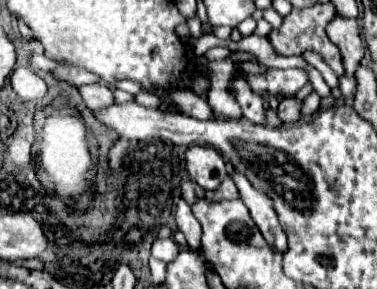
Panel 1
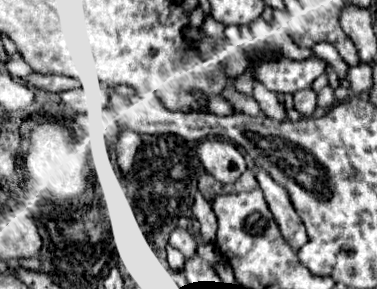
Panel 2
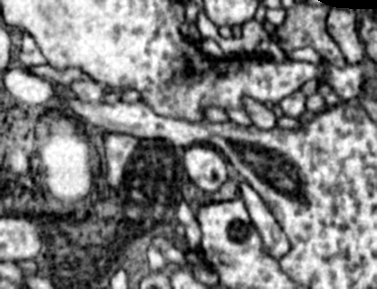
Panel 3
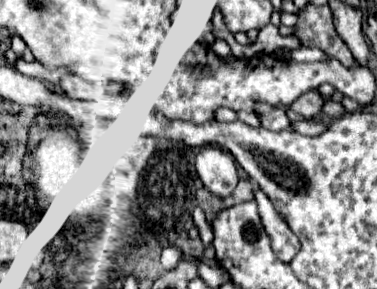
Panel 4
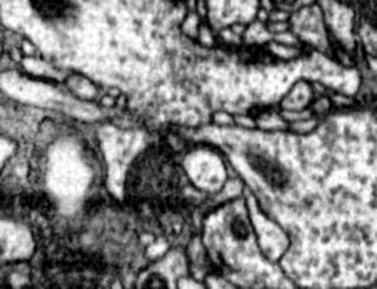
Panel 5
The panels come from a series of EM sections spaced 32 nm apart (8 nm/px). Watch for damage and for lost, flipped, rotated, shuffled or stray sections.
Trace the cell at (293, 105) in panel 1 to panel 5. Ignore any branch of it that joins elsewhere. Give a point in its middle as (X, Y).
(300, 98)

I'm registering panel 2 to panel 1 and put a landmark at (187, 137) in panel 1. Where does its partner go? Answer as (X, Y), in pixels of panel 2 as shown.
(199, 131)

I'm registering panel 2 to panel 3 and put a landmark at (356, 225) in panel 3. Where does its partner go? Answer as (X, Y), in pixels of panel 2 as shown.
(376, 216)

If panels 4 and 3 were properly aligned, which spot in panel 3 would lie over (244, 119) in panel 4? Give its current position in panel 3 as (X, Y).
(238, 120)

